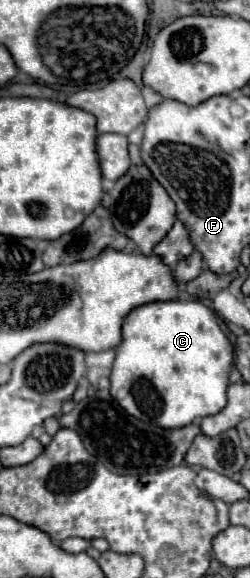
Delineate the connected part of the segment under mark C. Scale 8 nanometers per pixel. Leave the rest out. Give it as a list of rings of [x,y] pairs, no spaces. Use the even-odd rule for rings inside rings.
[[[199,300],[149,302],[133,308],[123,320],[123,342],[115,352],[117,356],[111,368],[111,396],[127,414],[141,422],[159,428],[183,428],[199,418],[217,414],[227,404],[234,348],[217,324],[217,316]]]

